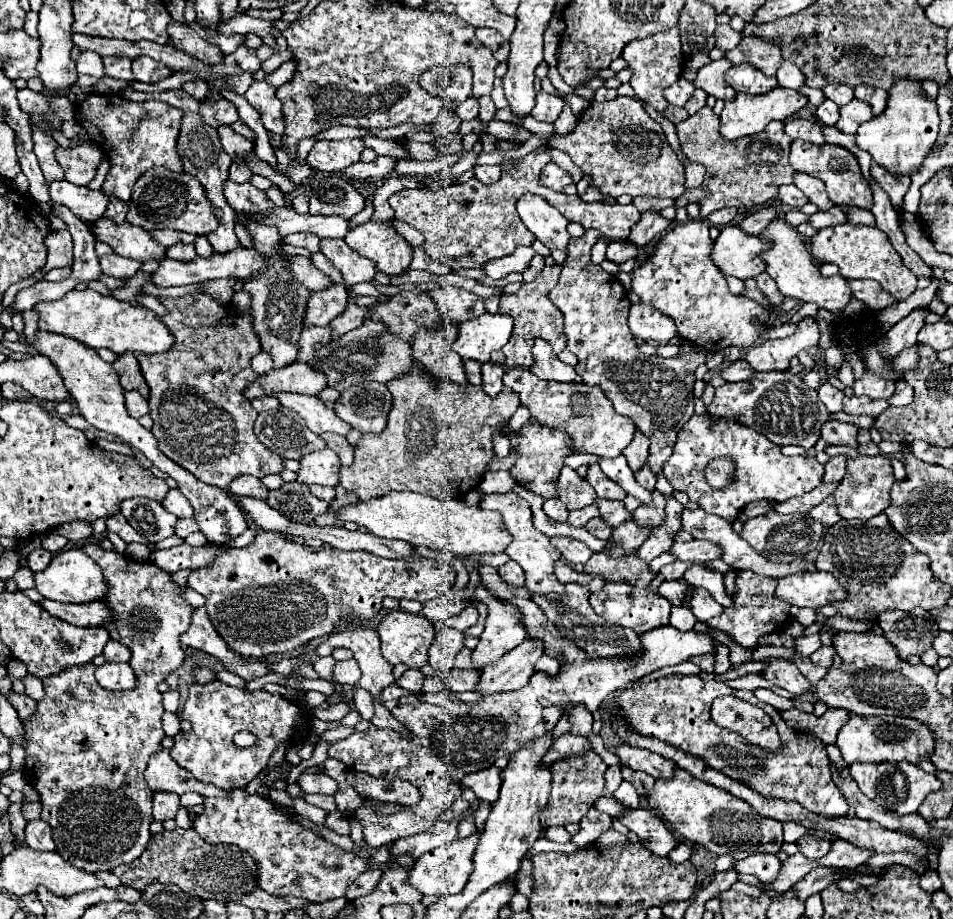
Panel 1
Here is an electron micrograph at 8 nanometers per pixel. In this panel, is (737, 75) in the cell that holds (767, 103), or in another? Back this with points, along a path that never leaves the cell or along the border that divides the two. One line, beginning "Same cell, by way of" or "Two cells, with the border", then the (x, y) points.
Two cells, with the border (737, 92), (743, 92), (746, 94), (757, 96), (767, 94), (768, 92), (770, 92), (770, 90), (773, 90), (775, 87), (778, 87), (779, 85)

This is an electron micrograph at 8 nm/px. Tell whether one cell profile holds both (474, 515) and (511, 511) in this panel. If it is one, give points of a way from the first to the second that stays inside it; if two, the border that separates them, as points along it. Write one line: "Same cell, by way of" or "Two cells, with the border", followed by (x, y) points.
Two cells, with the border (479, 505), (484, 510), (499, 512), (499, 515), (503, 518), (503, 525), (510, 532), (512, 539), (512, 543), (506, 548), (505, 552)

